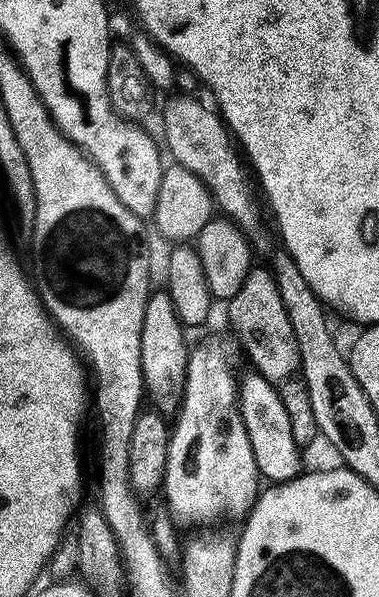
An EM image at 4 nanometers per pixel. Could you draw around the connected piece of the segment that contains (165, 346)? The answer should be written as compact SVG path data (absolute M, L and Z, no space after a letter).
M166 290L153 291L147 300L143 314L142 341L139 342L140 365L142 366L145 395L153 409L170 418L179 411L180 400L187 384L189 345L186 346L184 326L180 323L173 300Z

